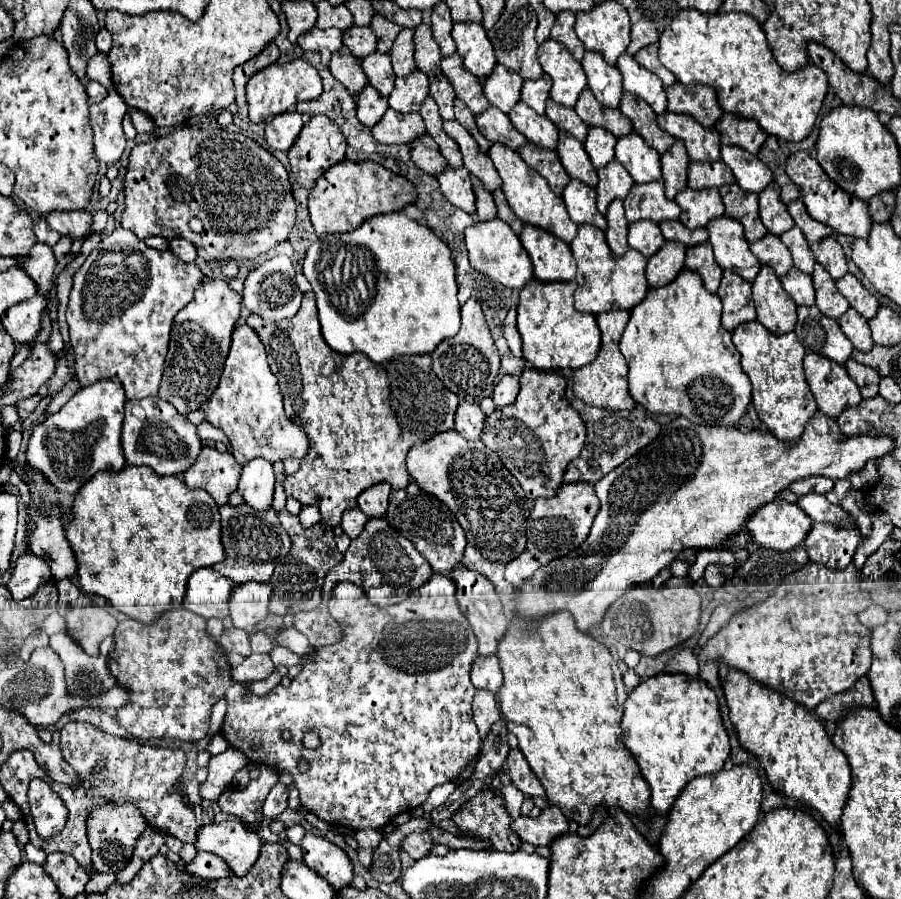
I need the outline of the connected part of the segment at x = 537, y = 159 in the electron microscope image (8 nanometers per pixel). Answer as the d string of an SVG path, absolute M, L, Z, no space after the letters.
M530 141L526 145L522 145L518 149L520 157L534 169L538 171L550 185L550 189L556 193L556 195L562 195L564 187L568 185L570 177L568 173L564 171L556 151L550 151L550 149L544 149L544 147L538 147L538 145L532 145Z

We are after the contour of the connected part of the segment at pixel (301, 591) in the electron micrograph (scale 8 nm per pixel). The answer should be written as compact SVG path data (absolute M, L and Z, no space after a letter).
M286 509L280 513L280 525L286 529L286 533L292 539L292 549L288 557L276 565L276 573L272 575L272 605L270 613L276 615L288 615L288 613L300 613L300 611L310 611L316 609L322 601L322 583L328 573L328 569L334 569L342 561L342 553L338 551L334 543L334 533L332 527L318 523L310 529L302 527L300 519L296 515L290 515Z

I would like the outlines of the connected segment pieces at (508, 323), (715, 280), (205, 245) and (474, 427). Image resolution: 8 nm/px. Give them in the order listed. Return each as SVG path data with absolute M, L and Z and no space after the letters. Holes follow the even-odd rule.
M514 309L506 315L506 321L504 321L504 337L508 341L510 351L516 357L522 357L522 339L520 339L520 333L516 329L516 311Z
M708 241L686 249L686 267L702 277L708 291L712 291L712 293L718 291L718 285L722 279L722 269L716 265L714 255L712 255L712 245Z
M180 127L164 137L152 139L148 143L138 143L130 153L124 191L124 229L130 229L142 241L152 235L164 239L184 237L196 247L198 257L204 261L228 263L256 259L260 253L266 253L278 243L286 241L296 219L296 203L290 193L290 179L284 165L256 141L222 129ZM192 217L204 223L202 233L190 231L188 221Z
M464 401L464 403L460 403L460 407L456 411L456 431L462 433L468 441L476 441L476 439L480 439L484 419L486 419L486 415L482 413L480 405Z

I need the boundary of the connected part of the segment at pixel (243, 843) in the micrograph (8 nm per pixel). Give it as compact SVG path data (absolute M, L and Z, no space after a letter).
M228 819L222 823L204 825L198 831L196 847L222 857L228 863L232 875L244 877L260 855L262 839L256 831L244 829L240 821Z

